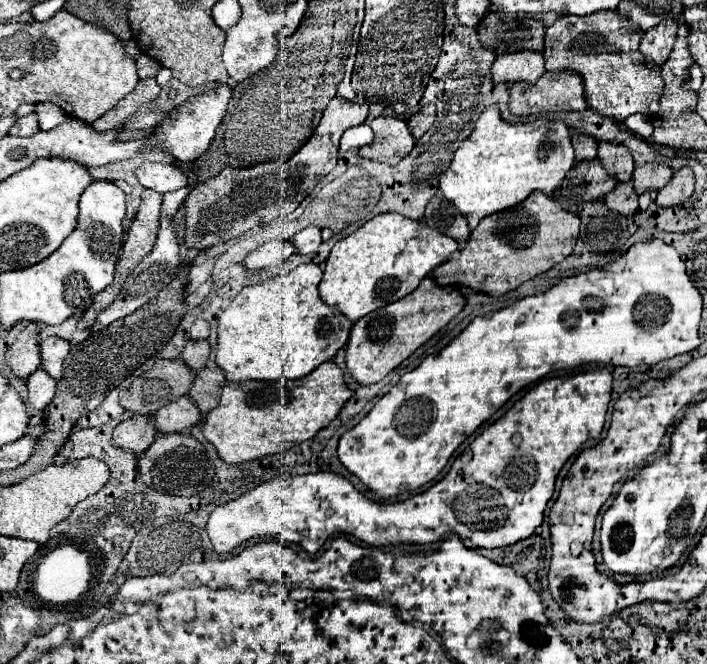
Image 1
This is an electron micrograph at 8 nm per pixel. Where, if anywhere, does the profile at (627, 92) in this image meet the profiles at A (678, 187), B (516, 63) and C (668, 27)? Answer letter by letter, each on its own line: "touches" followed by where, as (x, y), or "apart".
A: apart
B: touches (543, 60)
C: touches (644, 54)

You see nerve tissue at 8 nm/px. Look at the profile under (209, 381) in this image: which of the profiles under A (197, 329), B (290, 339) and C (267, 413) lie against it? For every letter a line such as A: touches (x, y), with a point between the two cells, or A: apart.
A: apart
B: touches (223, 372)
C: touches (218, 400)

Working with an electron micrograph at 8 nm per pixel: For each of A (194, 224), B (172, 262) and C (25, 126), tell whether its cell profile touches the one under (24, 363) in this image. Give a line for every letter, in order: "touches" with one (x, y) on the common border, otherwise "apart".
A: apart
B: apart
C: apart

